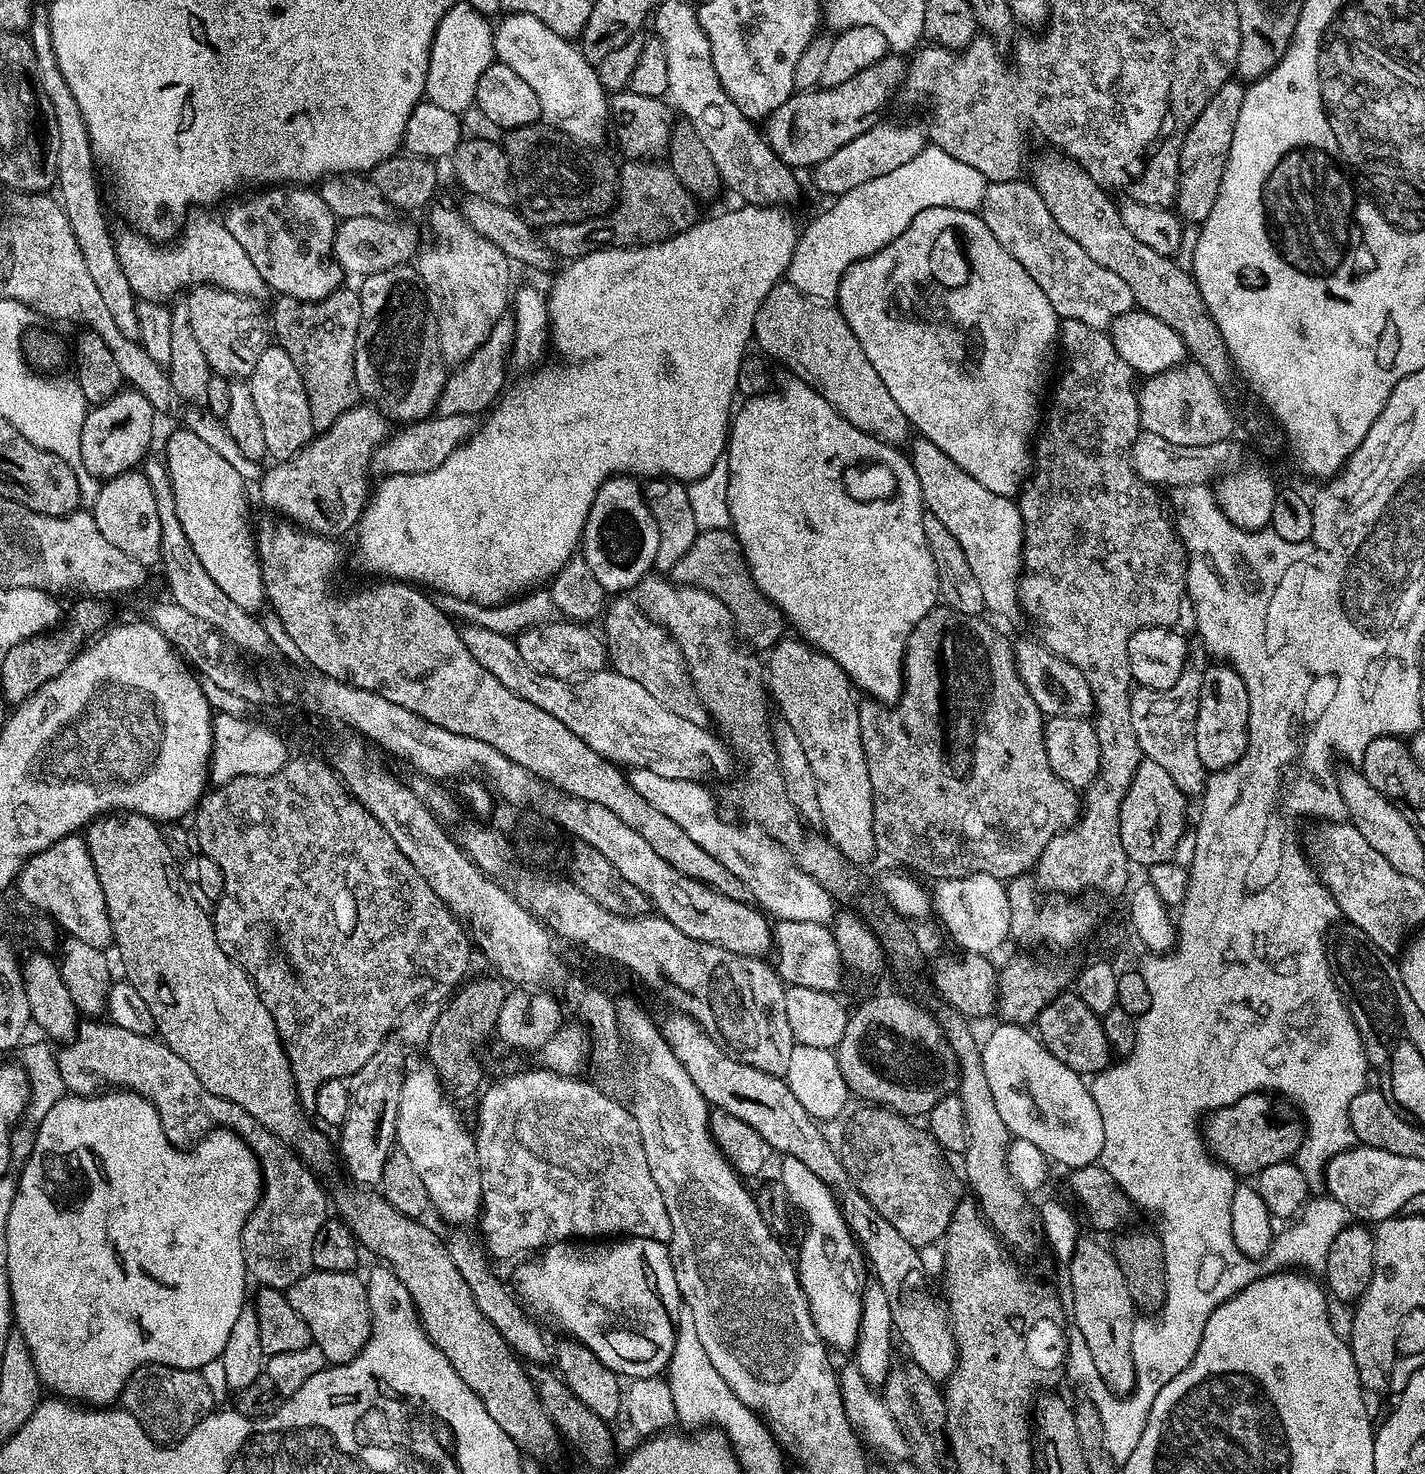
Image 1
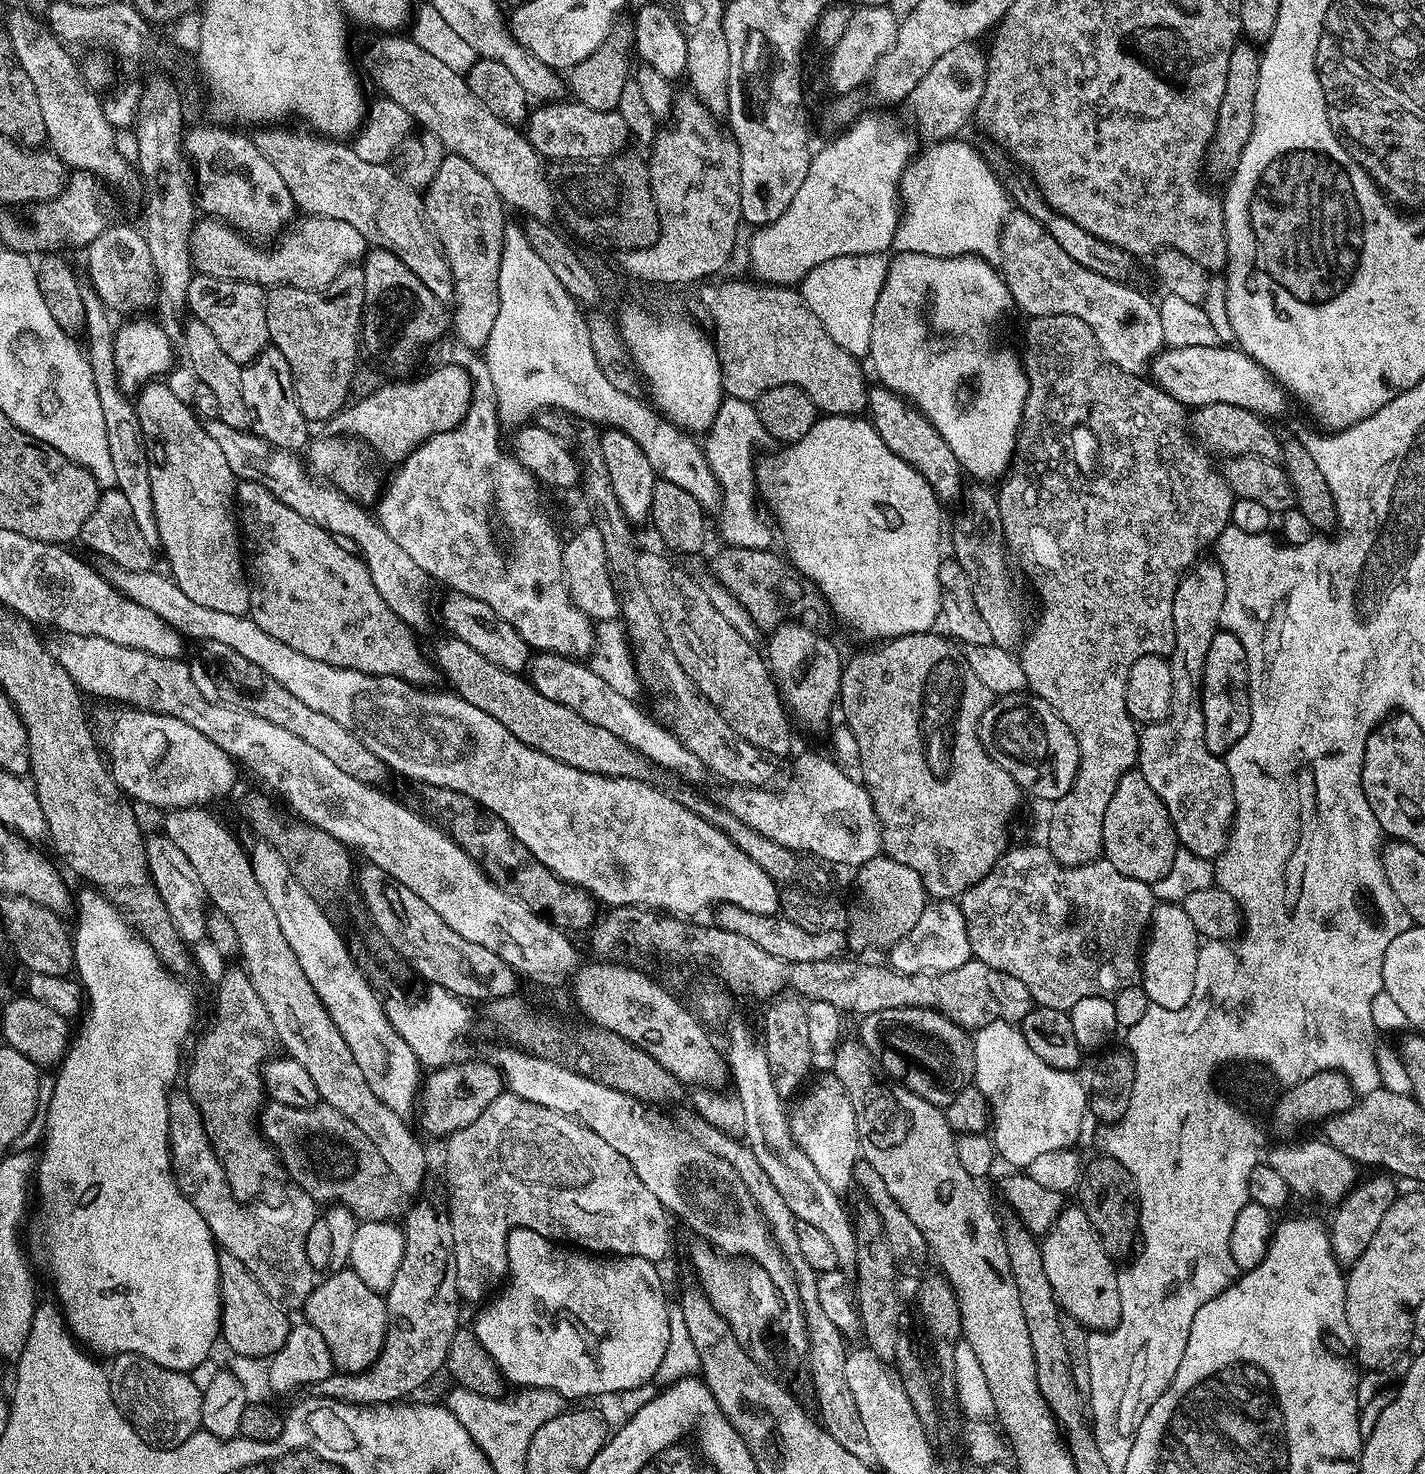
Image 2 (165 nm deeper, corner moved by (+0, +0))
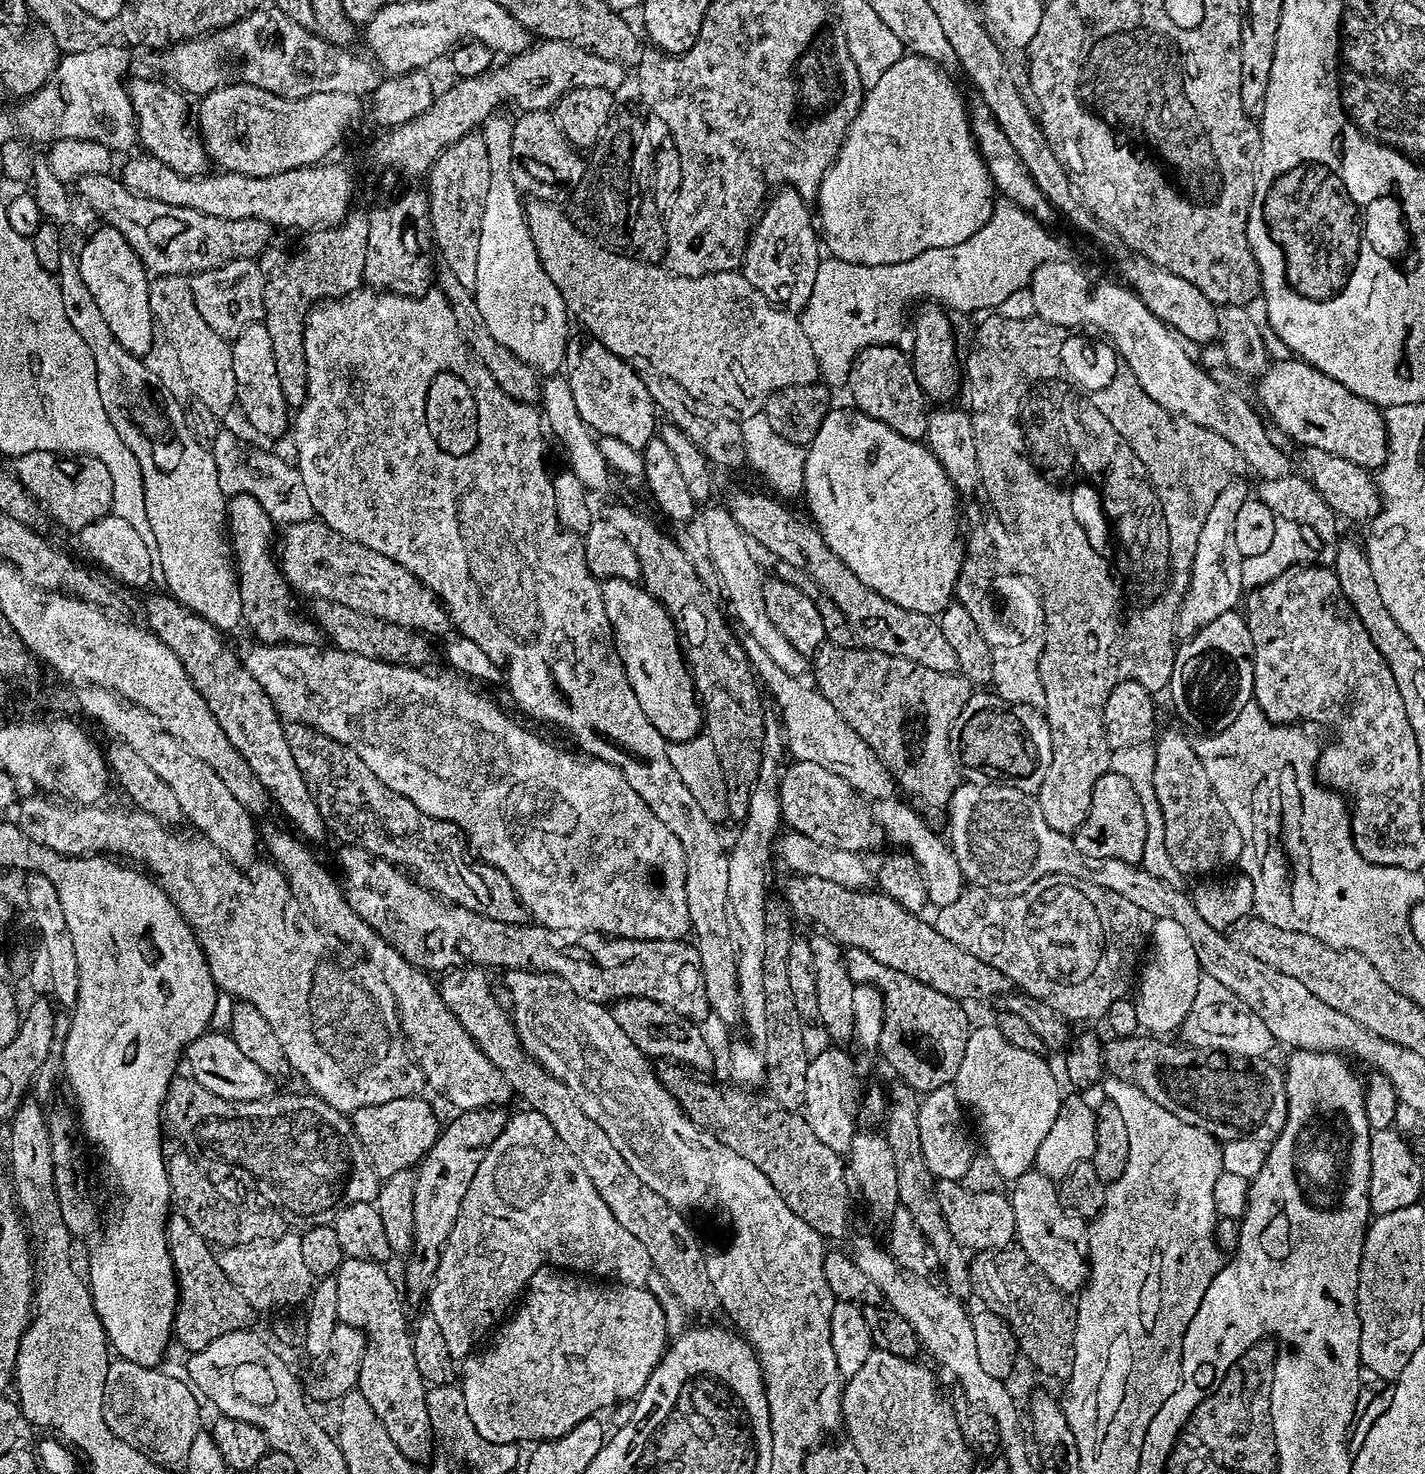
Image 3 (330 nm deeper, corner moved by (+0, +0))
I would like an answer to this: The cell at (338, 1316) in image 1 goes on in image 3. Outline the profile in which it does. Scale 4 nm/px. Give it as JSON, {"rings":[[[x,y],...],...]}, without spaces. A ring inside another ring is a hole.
{"rings":[[[345,1259],[338,1267],[334,1324],[352,1336],[356,1343],[352,1392],[378,1414],[386,1430],[390,1430],[405,1449],[423,1449],[428,1443],[428,1423],[422,1406],[422,1384],[413,1357],[412,1360],[408,1357],[409,1333],[400,1321],[396,1285],[384,1276],[387,1275],[379,1268]]]}

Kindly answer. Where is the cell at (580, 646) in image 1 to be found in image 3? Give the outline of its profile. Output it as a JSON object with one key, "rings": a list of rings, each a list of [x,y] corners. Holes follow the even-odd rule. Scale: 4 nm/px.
{"rings":[[[318,518],[289,524],[283,532],[282,548],[278,550],[281,572],[291,573],[295,581],[318,594],[321,601],[334,602],[341,609],[380,615],[390,622],[417,627],[437,636],[450,628],[445,605],[412,572],[388,555],[344,535]]]}

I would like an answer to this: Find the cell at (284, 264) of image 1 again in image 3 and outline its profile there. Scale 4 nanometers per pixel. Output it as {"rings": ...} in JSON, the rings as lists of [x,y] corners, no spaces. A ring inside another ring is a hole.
{"rings":[[[131,77],[127,83],[128,97],[136,114],[137,139],[149,155],[183,176],[201,175],[207,169],[205,166],[209,164],[210,157],[195,123],[190,122],[186,112],[187,97],[173,85],[162,82],[152,78]]]}

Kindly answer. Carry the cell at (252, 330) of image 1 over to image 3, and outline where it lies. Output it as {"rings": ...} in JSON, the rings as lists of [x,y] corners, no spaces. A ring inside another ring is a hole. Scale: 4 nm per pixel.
{"rings":[[[255,259],[226,262],[209,272],[191,277],[194,306],[210,325],[210,330],[223,340],[231,341],[246,326],[257,323],[264,314],[264,276]]]}

